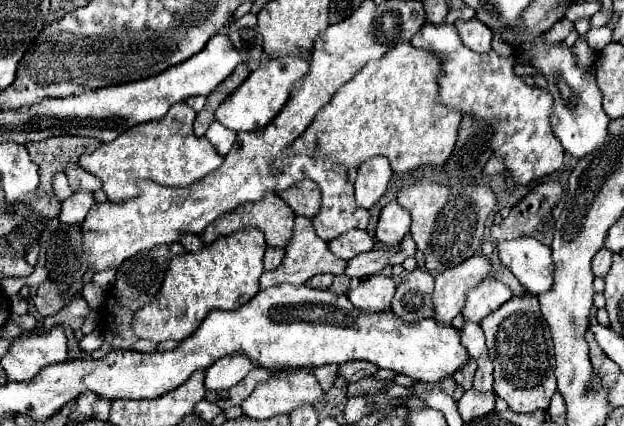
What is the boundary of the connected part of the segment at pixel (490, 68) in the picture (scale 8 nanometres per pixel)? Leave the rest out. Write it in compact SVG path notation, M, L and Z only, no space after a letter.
M425 24L411 38L411 44L435 54L443 62L443 72L439 72L439 104L469 114L473 120L487 122L493 128L489 146L493 154L503 158L515 184L529 184L561 168L565 150L549 124L553 96L543 88L527 86L525 80L513 72L515 56L501 56L495 50L479 54L467 48L459 40L455 26L449 24Z

